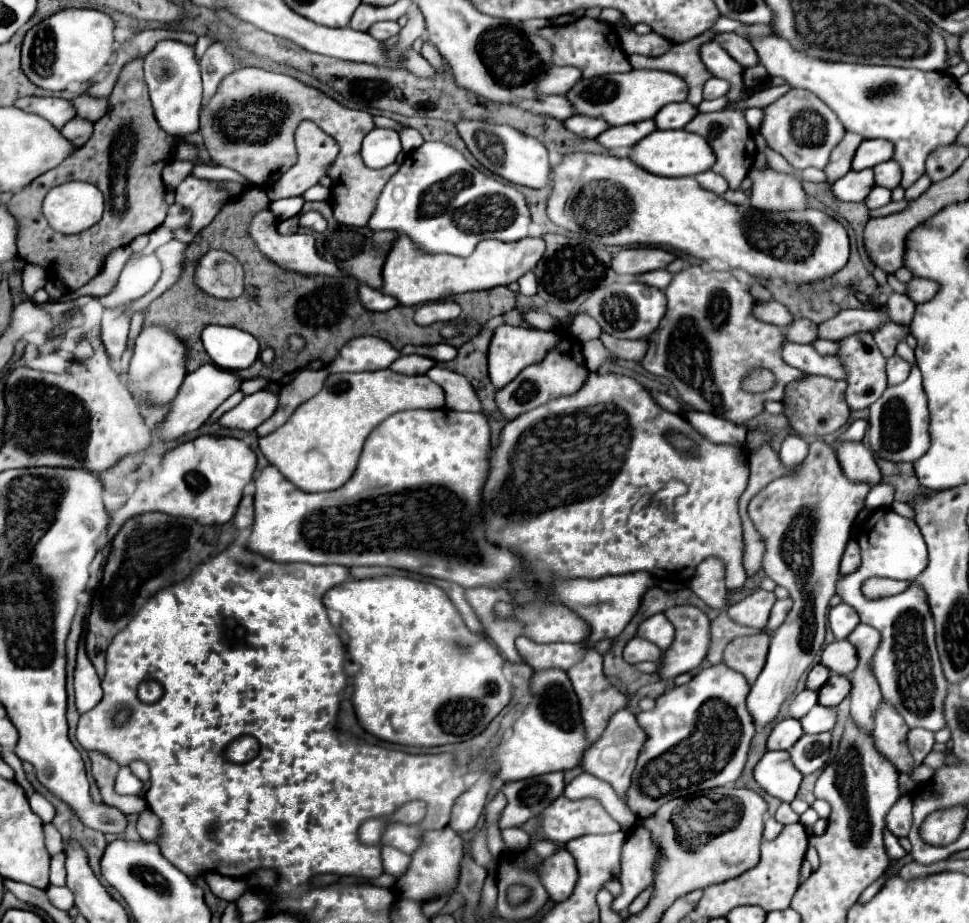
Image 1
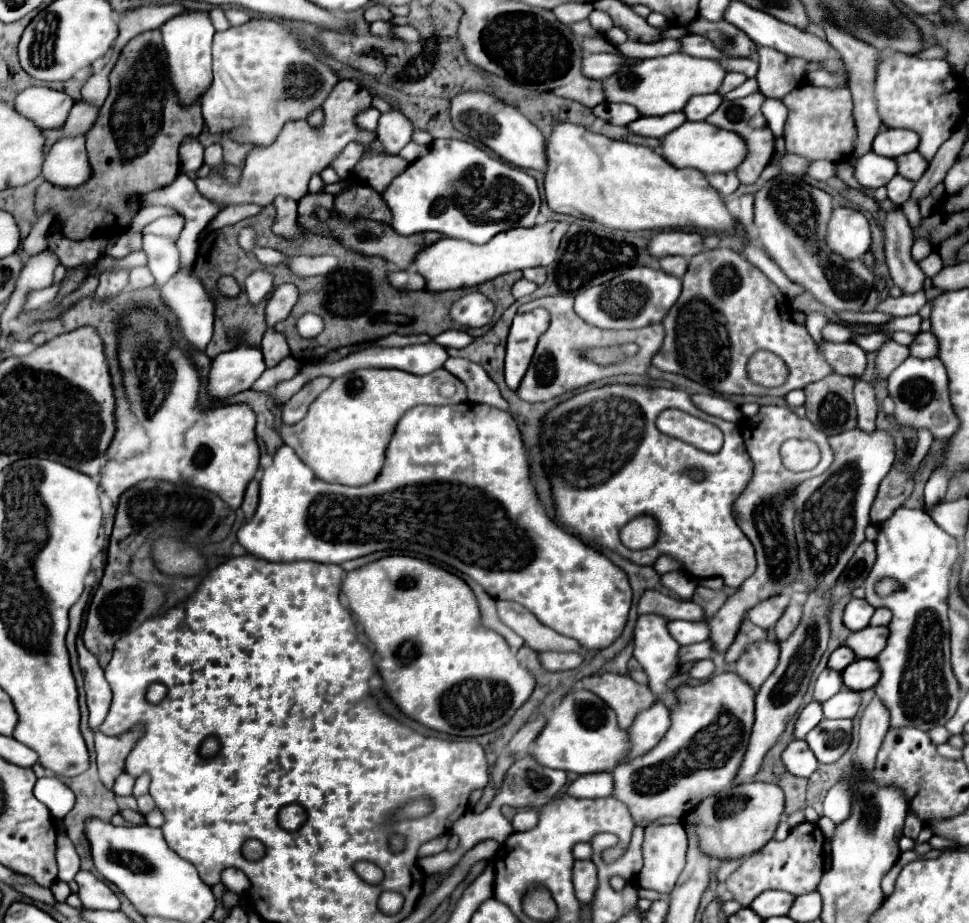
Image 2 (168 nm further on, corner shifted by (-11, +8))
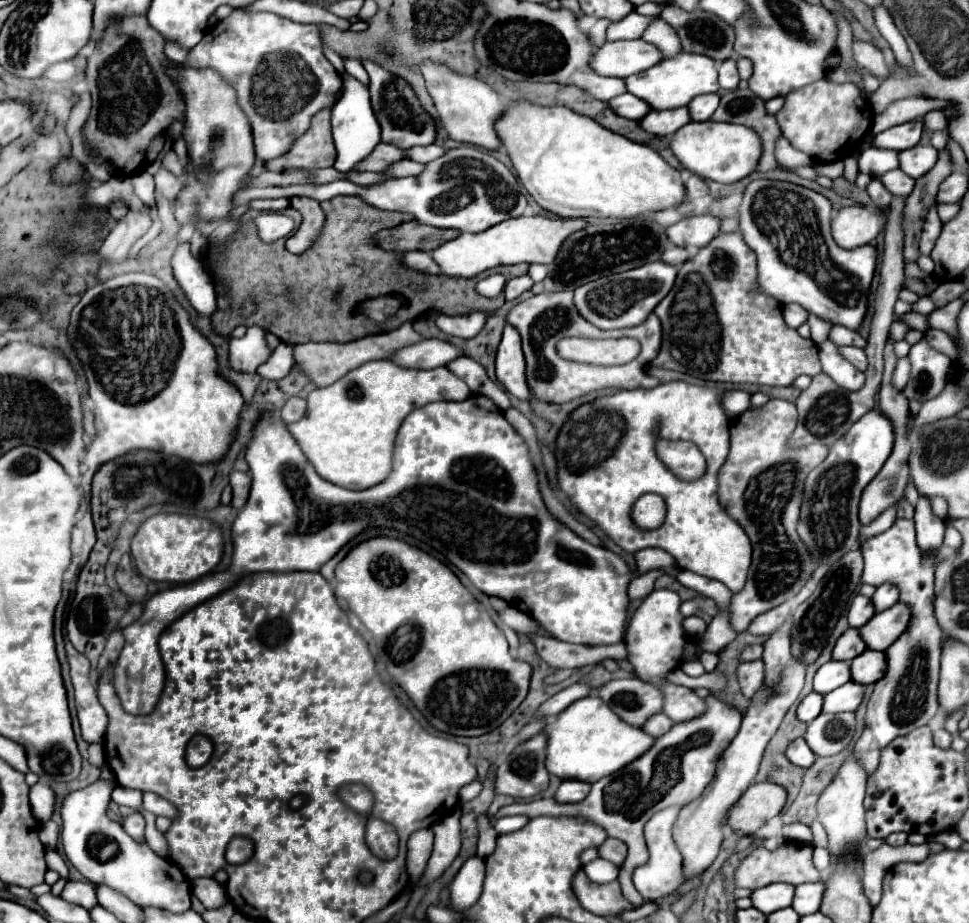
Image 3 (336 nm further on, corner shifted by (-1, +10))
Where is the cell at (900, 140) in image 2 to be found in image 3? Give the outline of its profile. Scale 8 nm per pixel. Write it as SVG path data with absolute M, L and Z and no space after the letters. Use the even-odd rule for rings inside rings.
M912 120L900 126L892 126L880 134L876 134L872 138L872 144L878 148L890 148L890 150L906 150L912 148L920 142L920 134L922 134L922 120Z

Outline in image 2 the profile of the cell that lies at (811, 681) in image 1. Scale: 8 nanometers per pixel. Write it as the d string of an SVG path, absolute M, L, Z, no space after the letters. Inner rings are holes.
M840 646L838 650L834 650L832 652L832 656L830 656L830 660L828 660L828 666L832 668L832 670L844 670L848 664L852 664L856 660L856 654L850 650L850 648L846 648L846 646Z

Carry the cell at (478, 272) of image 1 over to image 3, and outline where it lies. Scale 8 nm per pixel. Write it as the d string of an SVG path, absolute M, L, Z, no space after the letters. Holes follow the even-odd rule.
M520 216L514 220L506 220L498 226L492 226L480 234L460 234L458 238L438 246L432 250L434 262L440 266L440 274L446 274L450 278L472 278L480 272L504 266L504 264L548 264L540 260L554 260L560 244L564 238L568 238L578 228L584 228L586 222L582 218L546 218L546 216Z

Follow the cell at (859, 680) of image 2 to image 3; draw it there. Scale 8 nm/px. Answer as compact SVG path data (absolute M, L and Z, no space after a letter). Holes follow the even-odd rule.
M864 650L850 664L852 680L858 684L874 684L884 676L884 672L886 672L886 658L882 656L882 652L876 650Z

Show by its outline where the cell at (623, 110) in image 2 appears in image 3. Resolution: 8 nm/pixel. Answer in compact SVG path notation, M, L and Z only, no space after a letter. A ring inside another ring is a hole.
M628 92L626 94L620 94L618 98L612 98L608 102L608 106L616 114L622 114L622 118L630 118L630 120L640 120L640 118L644 118L650 112L650 106L644 100L632 96Z

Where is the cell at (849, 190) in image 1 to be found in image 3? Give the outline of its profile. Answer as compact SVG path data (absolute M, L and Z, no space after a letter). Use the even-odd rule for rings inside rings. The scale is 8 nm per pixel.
M864 148L858 156L858 168L864 174L880 178L888 170L898 168L898 154L896 150L882 150L882 148Z

